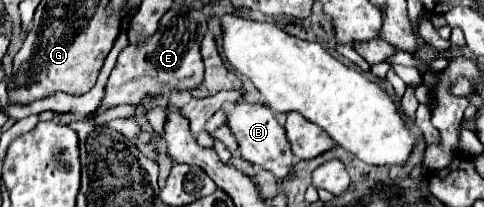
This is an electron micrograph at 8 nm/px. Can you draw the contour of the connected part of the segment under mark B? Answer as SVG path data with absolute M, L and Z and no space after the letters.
M241 99L227 113L227 121L229 121L231 131L237 137L237 143L239 143L239 149L243 151L243 159L245 161L249 161L251 165L257 165L257 167L263 167L263 169L271 171L279 179L285 179L291 173L291 169L293 169L297 159L293 157L293 151L291 151L291 145L287 141L283 125L279 123L277 115L269 107L251 105L245 99Z

